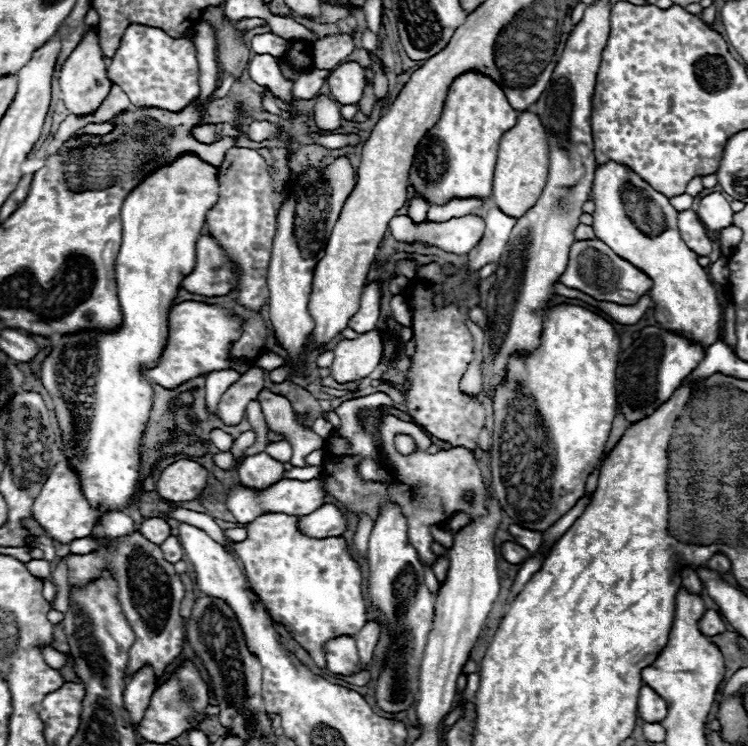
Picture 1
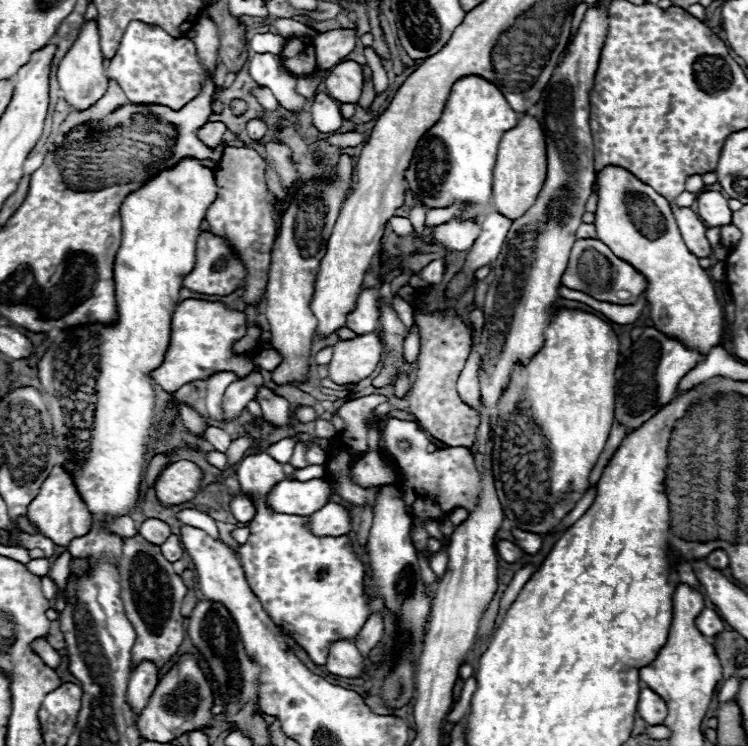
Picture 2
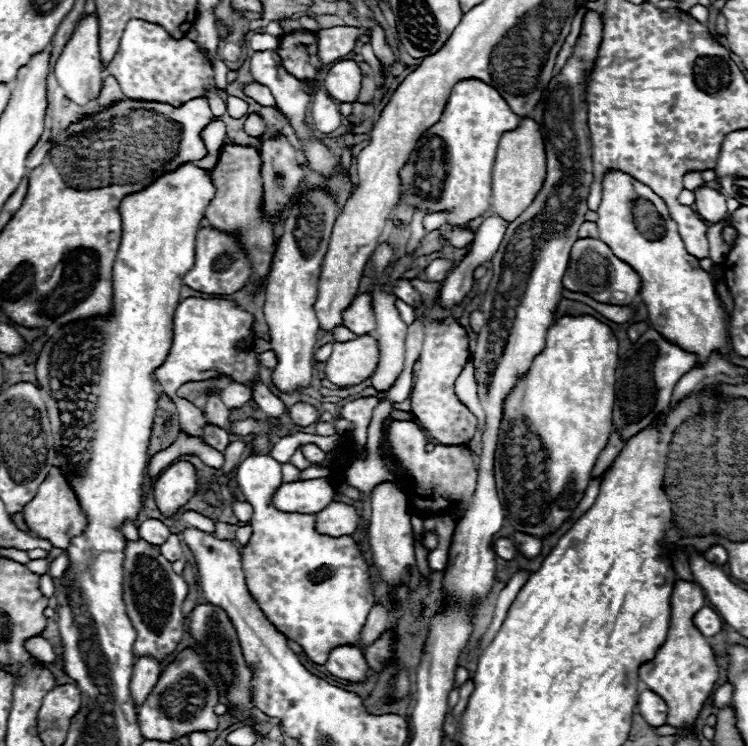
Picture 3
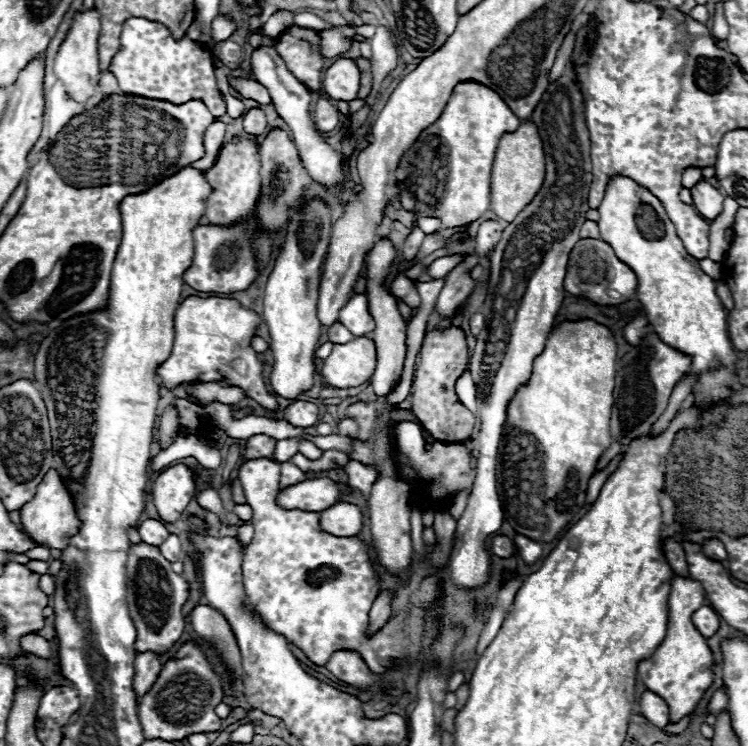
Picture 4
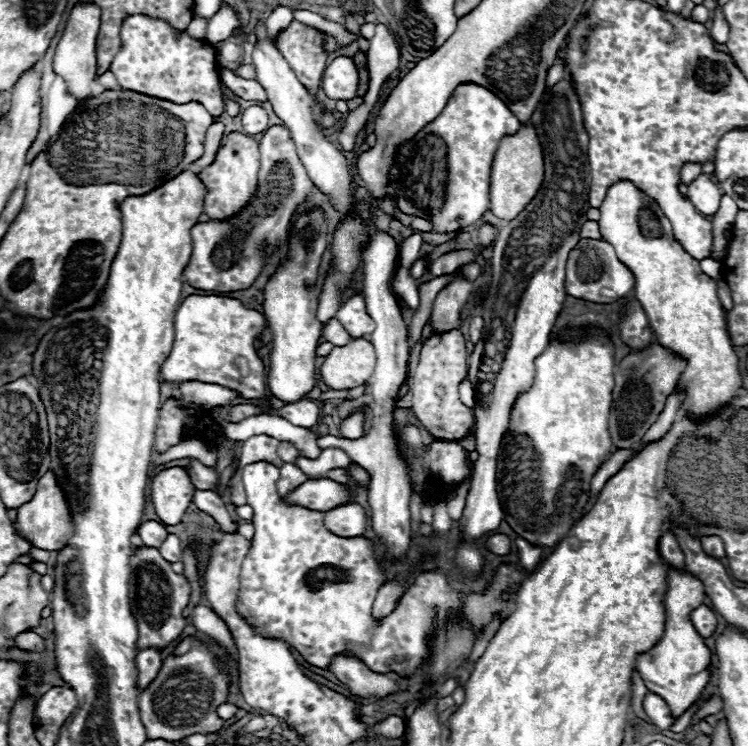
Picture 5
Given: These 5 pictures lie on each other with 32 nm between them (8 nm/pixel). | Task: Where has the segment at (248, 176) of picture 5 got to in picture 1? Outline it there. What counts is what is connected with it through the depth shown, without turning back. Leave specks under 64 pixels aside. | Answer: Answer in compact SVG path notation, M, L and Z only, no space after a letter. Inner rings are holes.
M230 148L224 156L224 162L218 166L218 184L220 184L220 200L208 210L206 224L210 234L224 246L228 258L242 268L240 284L238 284L238 302L252 310L252 316L244 322L244 334L240 340L232 344L230 354L234 358L256 360L266 348L266 334L268 328L262 322L260 308L268 302L268 288L266 288L266 272L270 264L270 250L272 240L276 234L276 216L278 204L272 200L274 192L270 188L268 178L268 164L266 160L250 150L250 148Z

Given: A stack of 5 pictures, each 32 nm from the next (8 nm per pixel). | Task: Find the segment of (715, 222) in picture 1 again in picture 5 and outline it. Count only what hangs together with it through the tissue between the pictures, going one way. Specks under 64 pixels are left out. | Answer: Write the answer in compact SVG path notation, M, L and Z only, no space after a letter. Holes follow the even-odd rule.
M700 174L698 178L694 178L688 184L688 192L686 192L688 200L696 206L698 212L702 212L704 216L712 216L718 206L720 206L720 198L722 198L722 190L710 180L710 176Z

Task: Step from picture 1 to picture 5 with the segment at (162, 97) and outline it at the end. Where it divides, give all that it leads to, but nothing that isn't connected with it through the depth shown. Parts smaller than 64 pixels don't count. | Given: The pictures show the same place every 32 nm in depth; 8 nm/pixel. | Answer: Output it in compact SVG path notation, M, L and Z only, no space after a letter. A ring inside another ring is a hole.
M146 14L128 16L122 22L120 38L122 38L122 46L120 46L120 52L114 56L110 70L114 72L122 88L132 88L134 92L144 92L148 96L156 96L162 100L172 100L174 104L200 102L212 116L220 116L224 112L224 96L222 96L220 80L218 80L218 60L216 60L216 50L212 48L212 44L188 36L186 30L178 32L168 22L150 18Z

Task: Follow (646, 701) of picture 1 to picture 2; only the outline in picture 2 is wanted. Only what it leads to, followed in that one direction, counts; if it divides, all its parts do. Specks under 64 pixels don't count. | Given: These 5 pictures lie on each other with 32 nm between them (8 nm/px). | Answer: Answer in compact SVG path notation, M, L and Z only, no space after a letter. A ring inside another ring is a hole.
M642 688L638 698L638 714L652 726L662 724L666 718L666 702L650 688Z

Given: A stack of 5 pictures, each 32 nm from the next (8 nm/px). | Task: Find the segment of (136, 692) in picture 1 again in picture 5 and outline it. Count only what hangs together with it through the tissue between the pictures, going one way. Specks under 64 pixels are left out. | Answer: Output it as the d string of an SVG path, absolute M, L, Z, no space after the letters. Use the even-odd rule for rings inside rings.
M146 648L146 650L138 650L136 656L136 668L140 672L138 676L138 688L144 690L154 678L156 672L162 666L162 652L158 648Z

